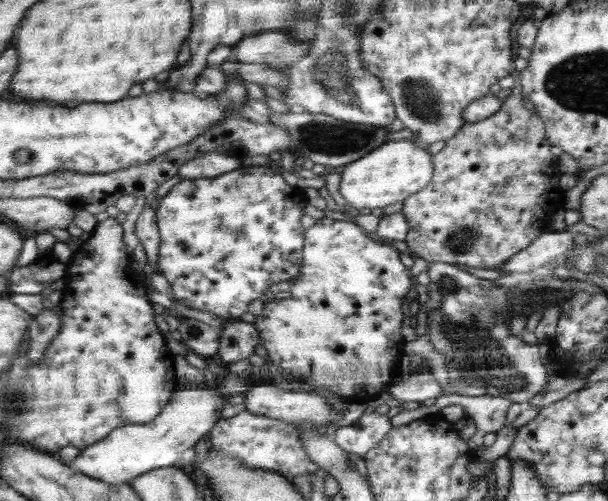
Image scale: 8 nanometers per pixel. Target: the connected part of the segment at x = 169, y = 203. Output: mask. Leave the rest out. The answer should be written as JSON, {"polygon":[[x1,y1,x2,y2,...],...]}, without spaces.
{"polygon":[[245,162,236,170,220,176,183,179,165,197,161,198,161,203,157,209,160,233,162,234,162,245,160,246,160,268,162,268,162,272,160,274,164,275,168,282,172,284,172,292,174,292,175,300,178,303,190,308,197,308,202,312,216,314,216,316,222,318,238,318,248,310,250,302,256,300,258,296,262,296,262,292,266,292,272,284,297,279,300,275,301,267,304,266,302,246,305,246,304,228,300,226,302,210,304,210,304,204,298,200,296,187,268,166,253,166]]}

